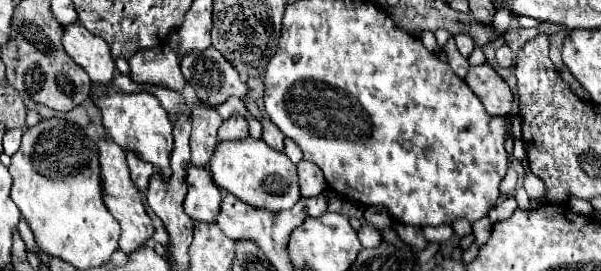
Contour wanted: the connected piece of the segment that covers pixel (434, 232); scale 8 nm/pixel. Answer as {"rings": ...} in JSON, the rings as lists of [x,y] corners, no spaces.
{"rings":[[[423,227],[423,235],[427,237],[427,241],[447,241],[453,235],[451,227]]]}

